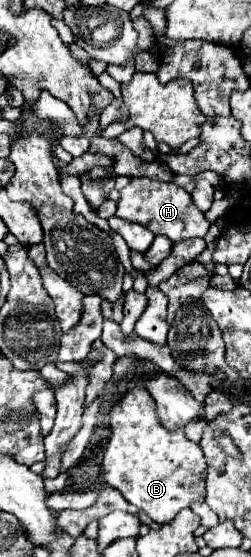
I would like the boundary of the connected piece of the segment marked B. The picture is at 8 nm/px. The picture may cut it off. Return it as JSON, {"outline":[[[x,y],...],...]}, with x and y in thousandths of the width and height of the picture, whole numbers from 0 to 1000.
{"outline":[[[574,695],[494,706],[438,738],[438,792],[414,813],[414,860],[470,878],[510,903],[574,917],[622,939],[677,939],[701,921],[821,892],[821,824],[781,795],[757,795],[733,770],[669,774],[629,759],[614,716]]]}

